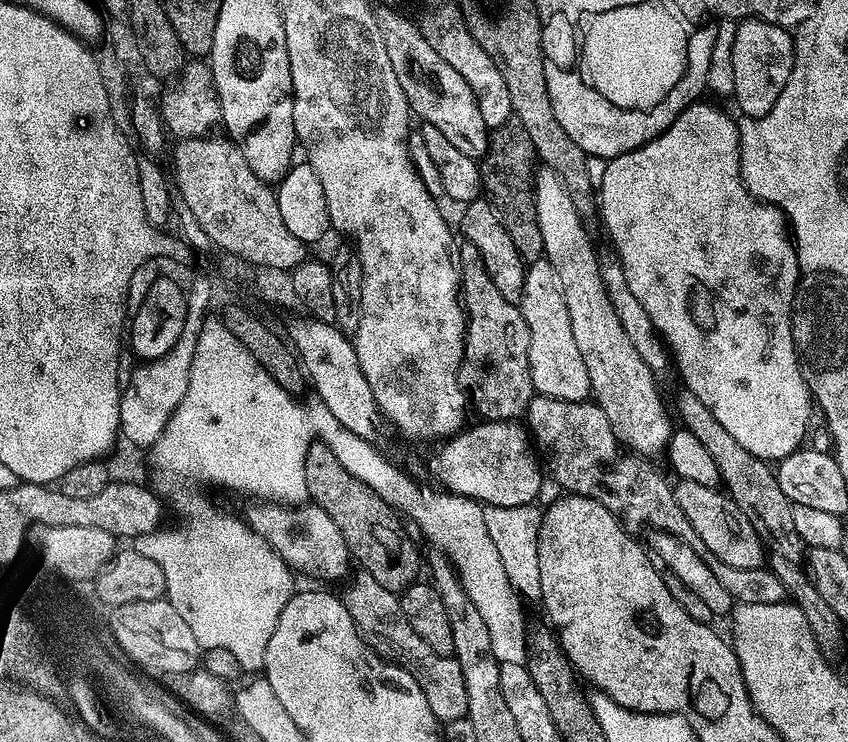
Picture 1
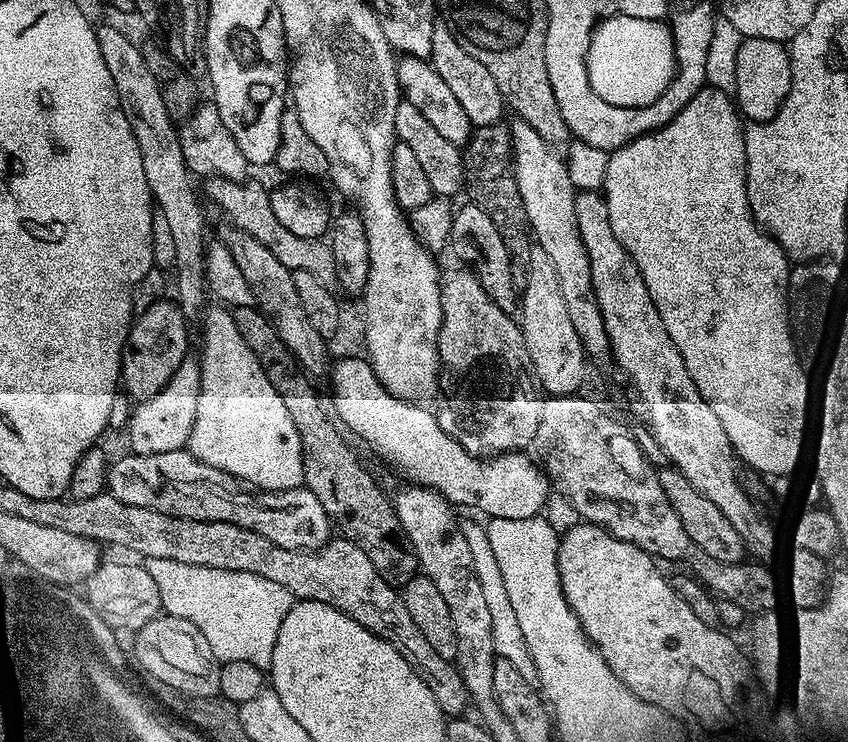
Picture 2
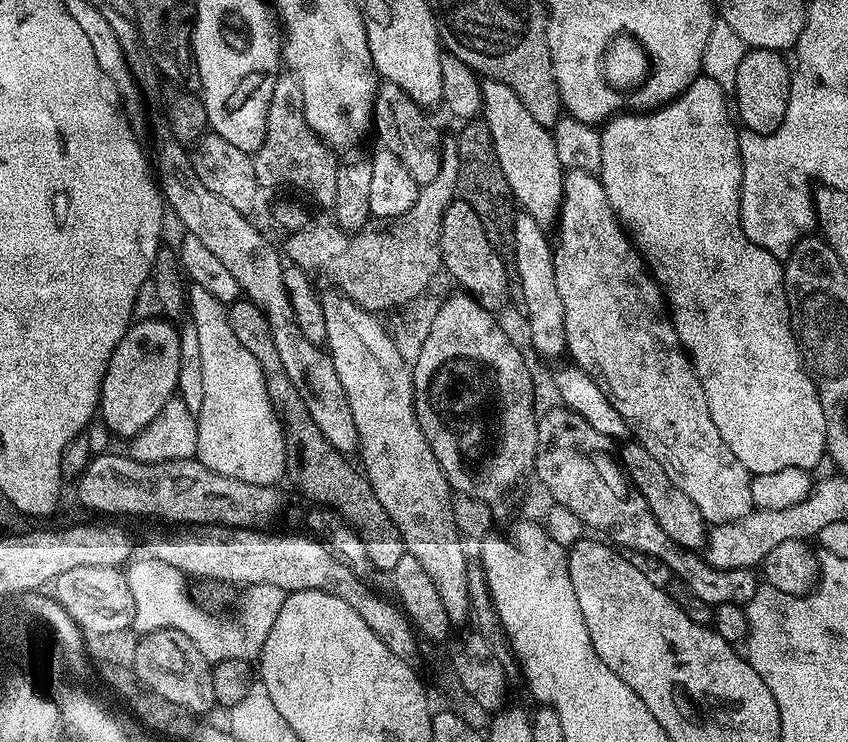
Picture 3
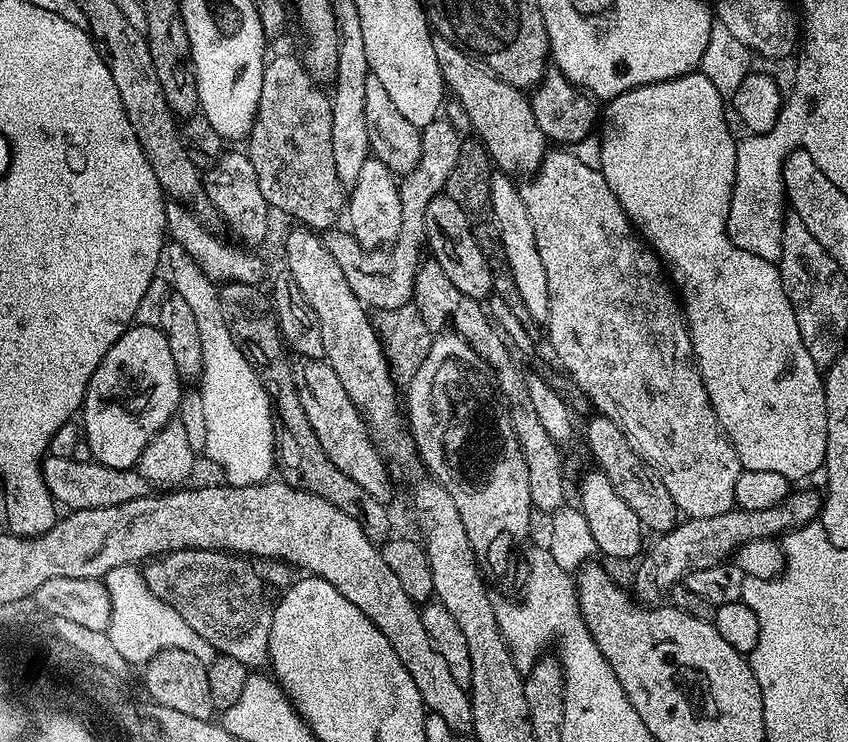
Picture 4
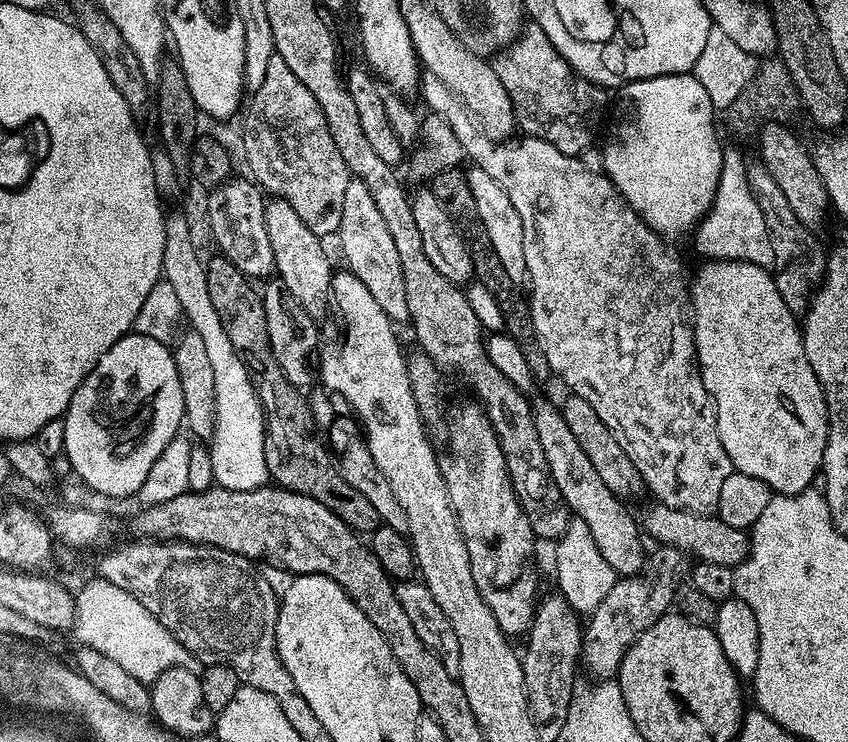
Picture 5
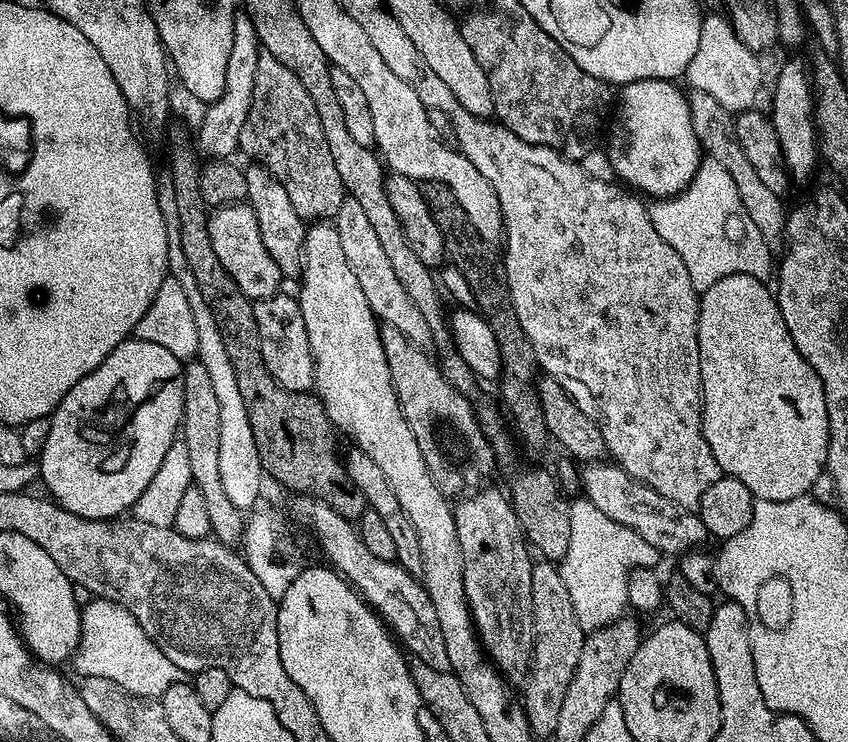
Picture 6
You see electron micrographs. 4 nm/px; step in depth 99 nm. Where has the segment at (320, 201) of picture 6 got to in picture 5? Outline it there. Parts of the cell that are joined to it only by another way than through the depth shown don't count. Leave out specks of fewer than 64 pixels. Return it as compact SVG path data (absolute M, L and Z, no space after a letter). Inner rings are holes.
M280 56L270 58L270 66L266 69L266 78L262 78L262 86L251 93L252 105L248 108L248 117L244 120L244 156L248 159L251 179L259 184L269 197L290 202L294 206L298 218L314 230L321 238L339 233L342 222L342 202L346 199L346 186L350 173L346 162L342 162L342 154L338 154L338 146L334 146L334 138L330 136L330 126L326 124L326 114L318 104L318 98L298 80L297 75L282 62Z

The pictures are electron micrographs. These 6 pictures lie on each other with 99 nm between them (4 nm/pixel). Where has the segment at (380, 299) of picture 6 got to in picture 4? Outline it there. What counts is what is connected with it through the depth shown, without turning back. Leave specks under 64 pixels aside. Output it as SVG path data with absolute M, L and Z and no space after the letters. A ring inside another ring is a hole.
M370 158L362 164L358 182L350 189L346 200L346 221L352 236L363 248L376 250L395 241L405 219L406 200L401 193L397 173L390 171L382 161Z

